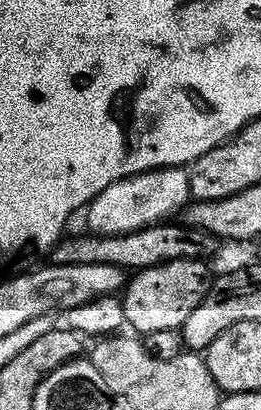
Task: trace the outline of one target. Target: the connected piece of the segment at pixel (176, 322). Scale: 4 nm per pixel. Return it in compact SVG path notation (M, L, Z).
M177 259L164 265L152 265L135 270L125 284L126 296L123 294L120 299L123 317L129 330L143 337L155 333L156 330L181 328L192 309L200 305L209 291L212 272L210 273L206 265L201 259Z

